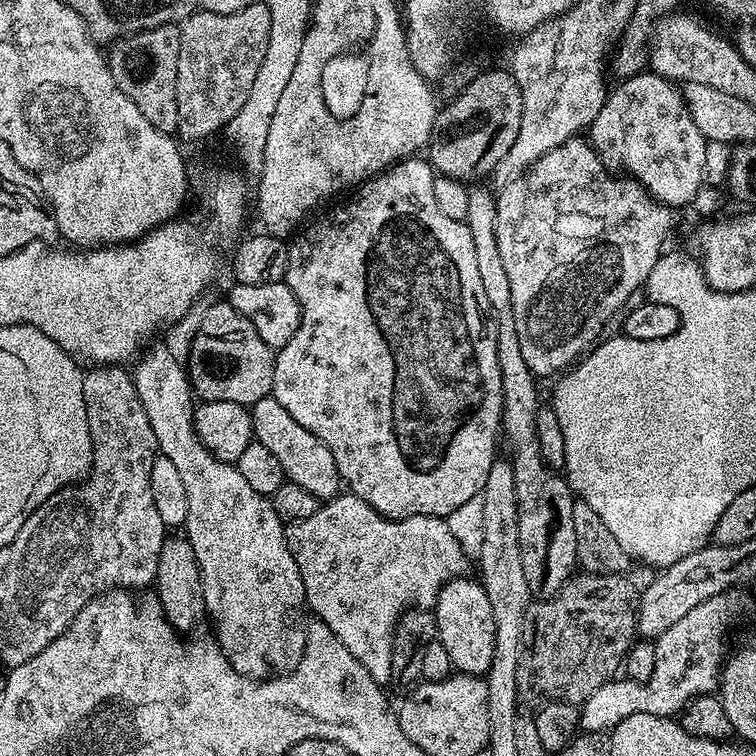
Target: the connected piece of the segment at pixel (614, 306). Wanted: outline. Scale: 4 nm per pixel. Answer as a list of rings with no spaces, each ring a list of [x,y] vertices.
[[[573,138],[562,142],[560,146],[546,154],[542,154],[542,158],[538,158],[529,168],[518,173],[513,180],[503,184],[496,196],[498,254],[502,256],[502,267],[506,270],[506,278],[510,280],[514,322],[518,326],[518,346],[522,346],[522,358],[526,358],[526,366],[537,377],[543,378],[543,376],[550,375],[551,372],[559,373],[561,370],[567,369],[581,353],[591,349],[597,343],[598,337],[601,335],[599,332],[607,326],[608,319],[616,311],[619,313],[629,303],[627,300],[640,287],[643,289],[647,285],[650,270],[654,270],[654,262],[660,260],[665,251],[664,243],[667,242],[668,235],[672,232],[673,209],[669,205],[662,204],[659,200],[653,200],[639,180],[631,178],[615,180],[614,177],[608,175],[612,174],[599,154],[592,148],[591,143],[584,138]]]

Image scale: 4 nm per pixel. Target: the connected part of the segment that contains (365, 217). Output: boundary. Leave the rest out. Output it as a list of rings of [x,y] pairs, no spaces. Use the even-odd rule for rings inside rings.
[[[424,158],[401,160],[376,173],[371,180],[359,185],[355,189],[356,196],[350,197],[341,208],[332,208],[329,212],[321,211],[317,220],[309,219],[291,237],[283,279],[298,300],[300,321],[298,328],[294,330],[294,338],[290,338],[290,342],[286,342],[286,346],[276,352],[271,395],[291,414],[294,422],[306,426],[306,430],[310,430],[310,434],[314,434],[314,438],[318,438],[326,446],[326,450],[334,454],[338,474],[347,491],[365,500],[375,512],[382,513],[389,520],[405,520],[411,516],[447,518],[458,506],[465,505],[470,498],[481,494],[486,486],[487,474],[498,459],[496,435],[499,437],[502,432],[504,407],[496,330],[492,323],[486,290],[482,290],[482,278],[478,274],[474,238],[470,238],[470,230],[465,221],[454,221],[442,214],[434,198],[434,180],[434,169]]]

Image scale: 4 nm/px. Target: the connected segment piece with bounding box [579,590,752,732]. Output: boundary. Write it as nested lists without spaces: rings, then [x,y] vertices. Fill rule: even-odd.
[[[733,590],[706,598],[686,618],[674,622],[666,634],[656,637],[654,674],[645,684],[627,678],[613,678],[606,681],[590,698],[579,705],[580,732],[608,732],[618,722],[630,718],[630,714],[658,714],[675,717],[684,711],[694,698],[713,695],[719,689],[721,672],[726,661],[724,647],[728,635],[743,622],[752,608],[747,591]]]

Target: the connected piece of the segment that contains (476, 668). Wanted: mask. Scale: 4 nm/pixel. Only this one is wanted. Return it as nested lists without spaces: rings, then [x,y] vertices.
[[[468,579],[451,580],[438,594],[434,609],[435,635],[442,646],[446,646],[446,654],[450,654],[450,662],[457,673],[483,677],[490,670],[494,658],[494,610],[490,610],[490,598],[486,598],[483,585]]]

